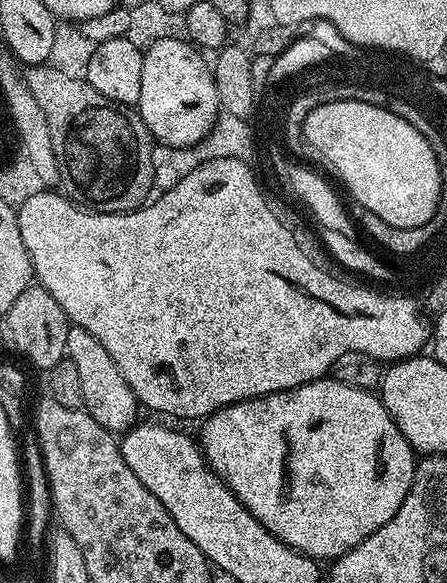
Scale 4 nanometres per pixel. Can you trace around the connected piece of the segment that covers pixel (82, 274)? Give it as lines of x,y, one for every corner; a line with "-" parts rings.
234,162
206,164
200,172
195,172
195,176
179,187
173,186
160,191
158,195
142,206
132,208
130,212
93,212
80,208
67,199
66,195
50,190
24,197
17,208
21,242
25,242
25,250
31,259
34,279
45,290
49,290
53,298
57,298
57,306
65,310
68,321
74,327
89,330
89,334
93,334
93,338
97,338
97,342
105,346
109,358
113,358
117,370
121,370
121,378
129,382
133,394
144,409
152,408
155,412
176,416
179,420
199,422
230,404
268,396
274,392
287,392
290,388
322,380
330,373
333,362
346,352
360,352
380,362
394,362
407,360
424,351
423,343
426,340
428,343
429,328
428,325
427,328
423,325
423,320
419,317
420,305
415,305
407,296
386,296
383,292
350,284
349,281
318,268
307,257
306,250
295,241
295,236
286,228
286,223
282,219
271,220
267,211
261,210
258,193
242,165

